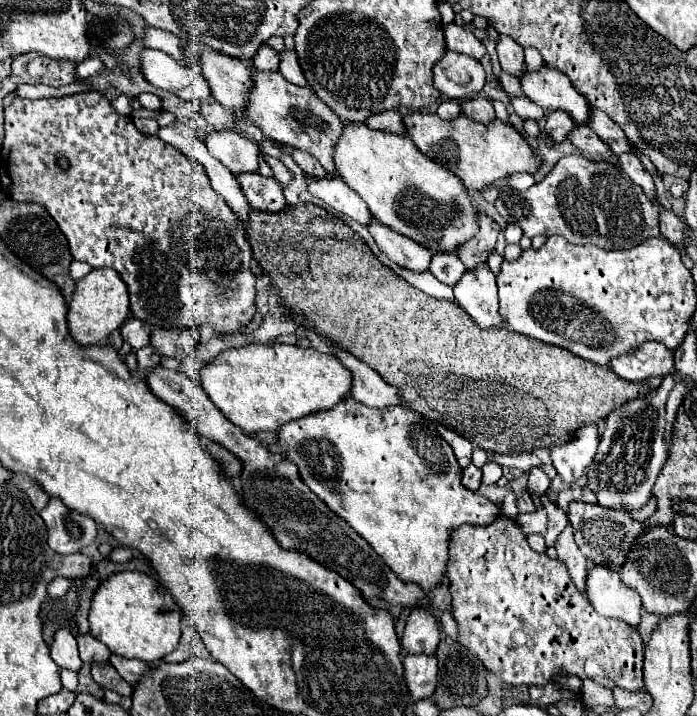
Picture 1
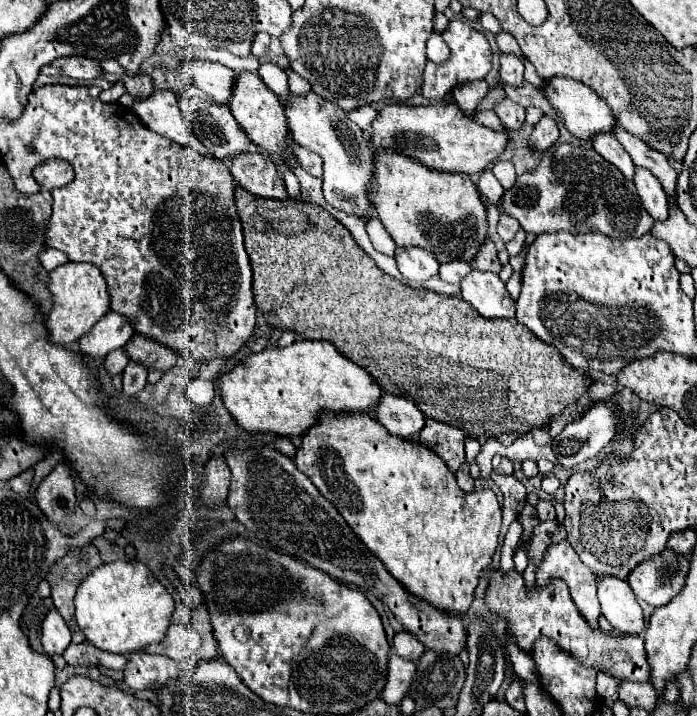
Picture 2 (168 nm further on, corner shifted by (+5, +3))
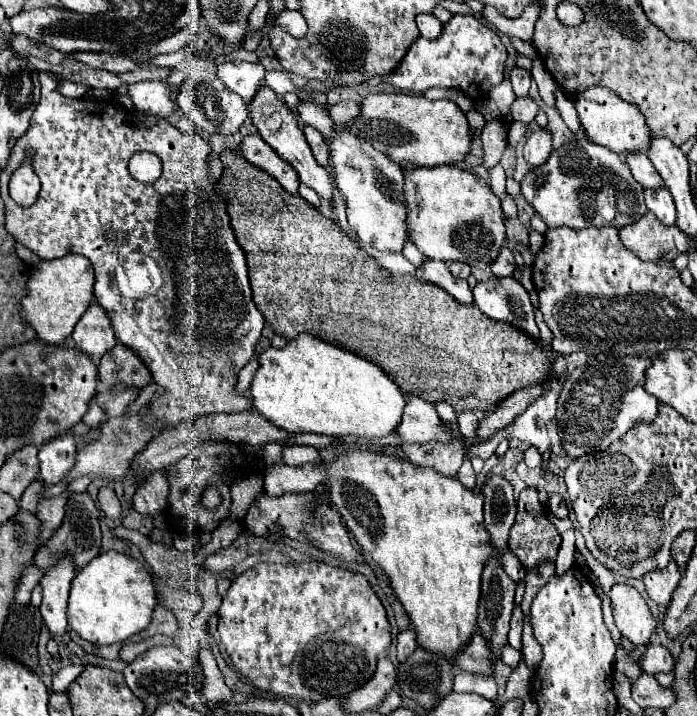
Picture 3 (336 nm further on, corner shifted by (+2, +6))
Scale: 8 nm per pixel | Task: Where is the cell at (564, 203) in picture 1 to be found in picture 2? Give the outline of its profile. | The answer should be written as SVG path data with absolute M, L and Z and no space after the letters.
M558 145L546 151L540 165L532 173L516 179L502 197L502 211L518 219L526 233L590 233L600 231L614 239L638 239L650 233L654 219L646 209L640 209L640 197L630 179L626 179L612 163L598 157L592 147Z

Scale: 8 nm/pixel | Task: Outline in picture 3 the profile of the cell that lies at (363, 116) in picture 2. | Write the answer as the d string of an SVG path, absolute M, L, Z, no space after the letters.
M343 100L343 102L337 102L337 104L329 104L327 112L329 112L333 122L343 124L343 122L351 122L359 116L359 106L351 100Z

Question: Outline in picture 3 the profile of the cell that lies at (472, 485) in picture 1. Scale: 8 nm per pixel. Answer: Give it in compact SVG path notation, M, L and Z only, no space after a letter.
M469 458L463 460L463 466L461 466L459 472L457 472L457 480L459 480L465 488L469 488L469 490L475 486L475 472L473 472L473 468L471 468Z

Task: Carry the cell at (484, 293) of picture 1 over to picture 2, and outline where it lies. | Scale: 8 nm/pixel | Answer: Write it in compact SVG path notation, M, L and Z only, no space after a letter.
M470 271L460 283L460 295L486 319L514 317L516 303L496 273Z

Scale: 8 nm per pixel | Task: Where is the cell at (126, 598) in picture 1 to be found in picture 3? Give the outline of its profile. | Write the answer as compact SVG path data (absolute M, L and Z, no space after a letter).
M101 552L97 558L93 558L93 562L89 562L89 566L85 566L85 570L79 570L71 582L69 606L67 606L69 630L73 630L83 640L99 644L99 646L123 642L149 626L149 622L153 620L155 604L157 604L157 596L155 596L153 578L149 570L145 570L131 556L125 556L119 552Z

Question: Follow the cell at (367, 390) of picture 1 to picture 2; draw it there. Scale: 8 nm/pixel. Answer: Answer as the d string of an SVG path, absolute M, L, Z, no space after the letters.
M388 393L380 395L372 413L396 437L414 437L424 425L424 415L412 401Z

